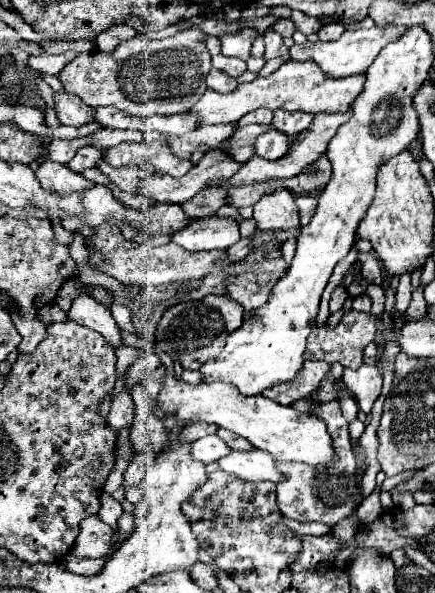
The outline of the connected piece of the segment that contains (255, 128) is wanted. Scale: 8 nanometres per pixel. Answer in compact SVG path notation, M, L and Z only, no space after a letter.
M259 124L237 128L227 140L223 140L225 154L231 156L235 162L245 164L253 156L253 136L257 136L269 128L271 126L259 126Z

